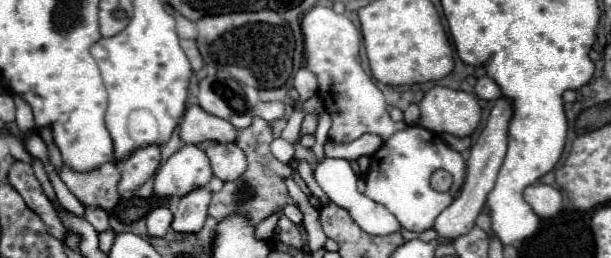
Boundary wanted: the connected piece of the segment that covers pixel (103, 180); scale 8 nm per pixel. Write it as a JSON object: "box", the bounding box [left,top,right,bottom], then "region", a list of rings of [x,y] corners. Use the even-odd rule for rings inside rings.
{"box":[59,163,121,211],"region":[[[105,163],[93,173],[73,173],[63,167],[59,177],[85,207],[101,207],[111,211],[117,205],[117,181],[121,181],[121,173],[115,163]]]}

